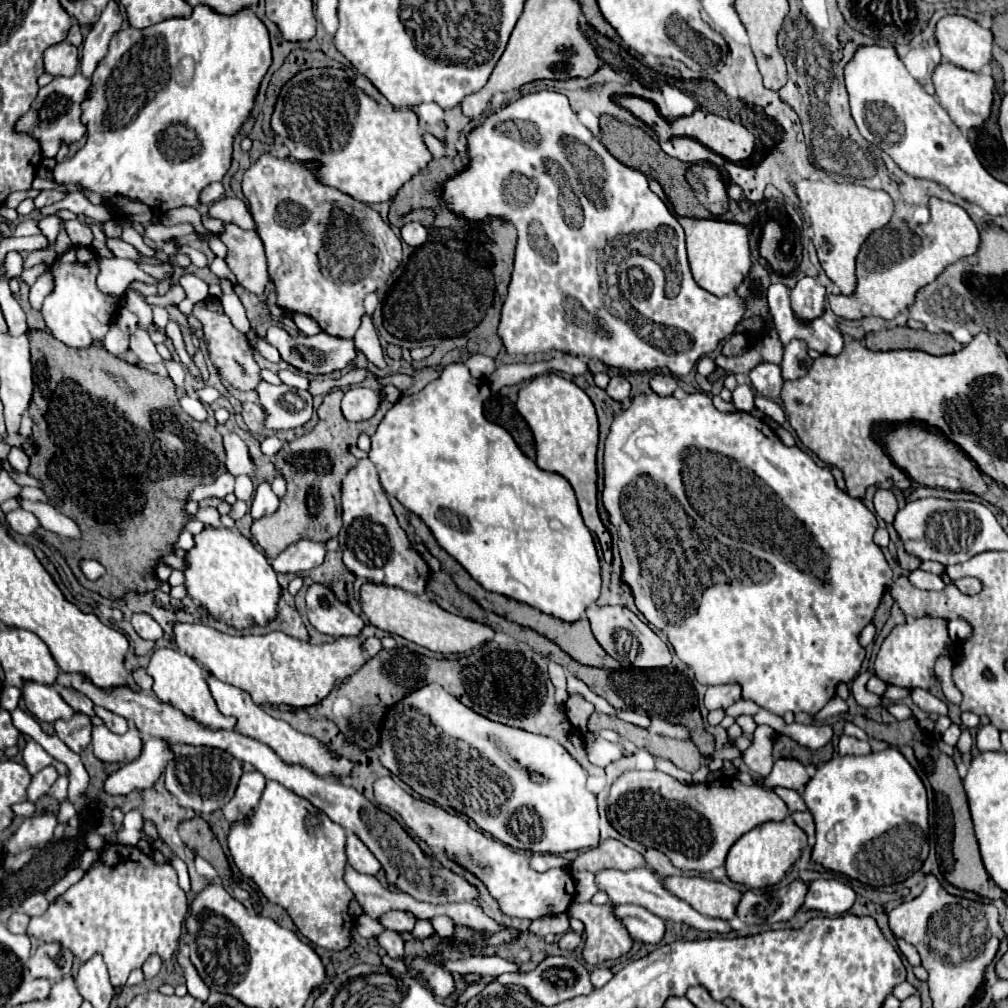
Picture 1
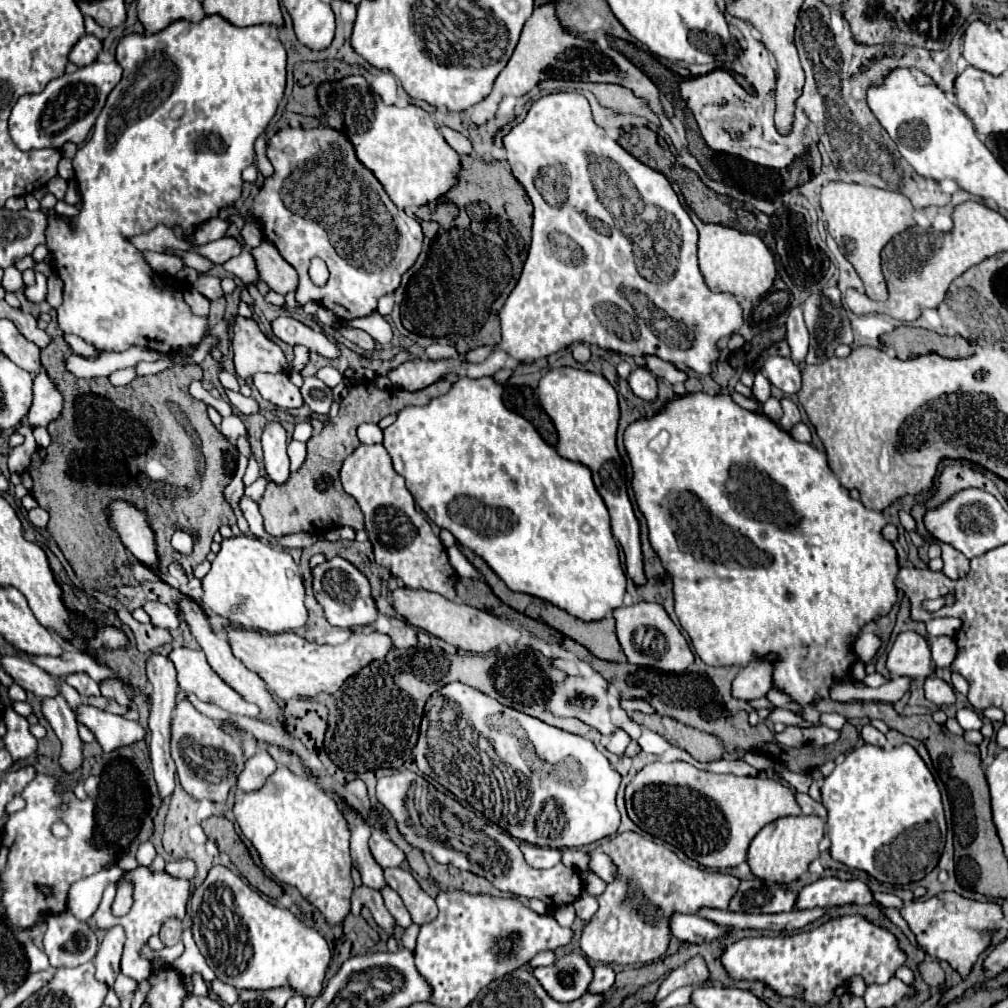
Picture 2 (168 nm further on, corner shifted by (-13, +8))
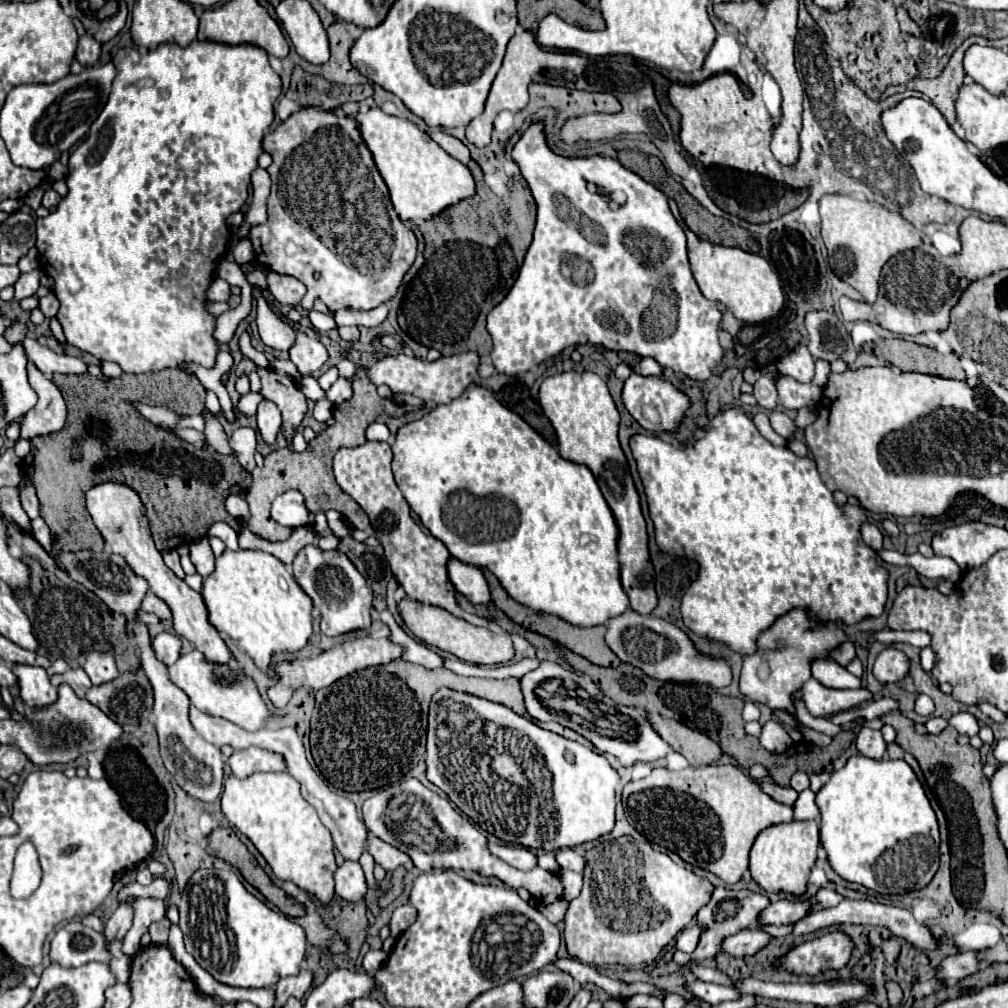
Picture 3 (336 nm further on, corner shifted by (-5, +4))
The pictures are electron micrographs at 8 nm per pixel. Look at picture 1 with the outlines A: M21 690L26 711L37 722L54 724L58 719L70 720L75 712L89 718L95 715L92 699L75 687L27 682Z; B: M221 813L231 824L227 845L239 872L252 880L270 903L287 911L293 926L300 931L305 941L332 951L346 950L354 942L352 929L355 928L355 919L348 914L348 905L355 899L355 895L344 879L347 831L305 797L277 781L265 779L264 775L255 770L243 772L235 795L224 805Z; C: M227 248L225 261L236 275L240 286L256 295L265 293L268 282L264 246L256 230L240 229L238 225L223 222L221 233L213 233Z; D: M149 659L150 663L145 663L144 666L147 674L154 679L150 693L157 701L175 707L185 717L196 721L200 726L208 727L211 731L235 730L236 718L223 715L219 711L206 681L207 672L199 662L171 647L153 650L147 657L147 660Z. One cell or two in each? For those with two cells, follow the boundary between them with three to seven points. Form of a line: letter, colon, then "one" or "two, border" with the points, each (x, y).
A: two, border (57, 686), (56, 690), (59, 695), (75, 711)
B: two, border (267, 780), (259, 801), (248, 818), (248, 823), (234, 821), (231, 824)
C: one
D: one

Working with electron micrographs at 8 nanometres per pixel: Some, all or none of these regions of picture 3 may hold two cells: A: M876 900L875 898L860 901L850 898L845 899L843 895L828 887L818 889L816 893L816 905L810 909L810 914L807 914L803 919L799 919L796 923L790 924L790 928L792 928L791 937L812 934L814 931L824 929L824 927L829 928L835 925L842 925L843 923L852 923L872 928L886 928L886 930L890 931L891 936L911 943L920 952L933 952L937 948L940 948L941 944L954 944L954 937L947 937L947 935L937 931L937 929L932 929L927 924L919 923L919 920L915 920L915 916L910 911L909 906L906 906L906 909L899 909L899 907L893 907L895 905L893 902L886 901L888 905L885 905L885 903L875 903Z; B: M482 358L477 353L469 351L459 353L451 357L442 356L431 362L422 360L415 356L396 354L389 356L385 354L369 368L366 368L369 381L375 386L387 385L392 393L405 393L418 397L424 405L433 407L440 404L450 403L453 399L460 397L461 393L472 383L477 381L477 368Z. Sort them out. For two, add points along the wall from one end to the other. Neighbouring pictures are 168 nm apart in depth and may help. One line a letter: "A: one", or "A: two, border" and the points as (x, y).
A: two, border (844, 898), (833, 906), (810, 912)
B: one

